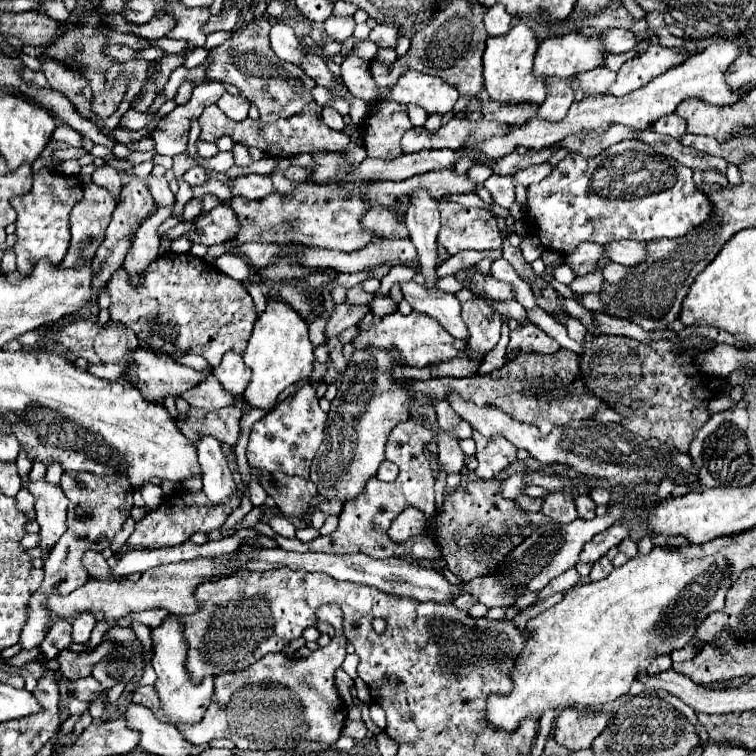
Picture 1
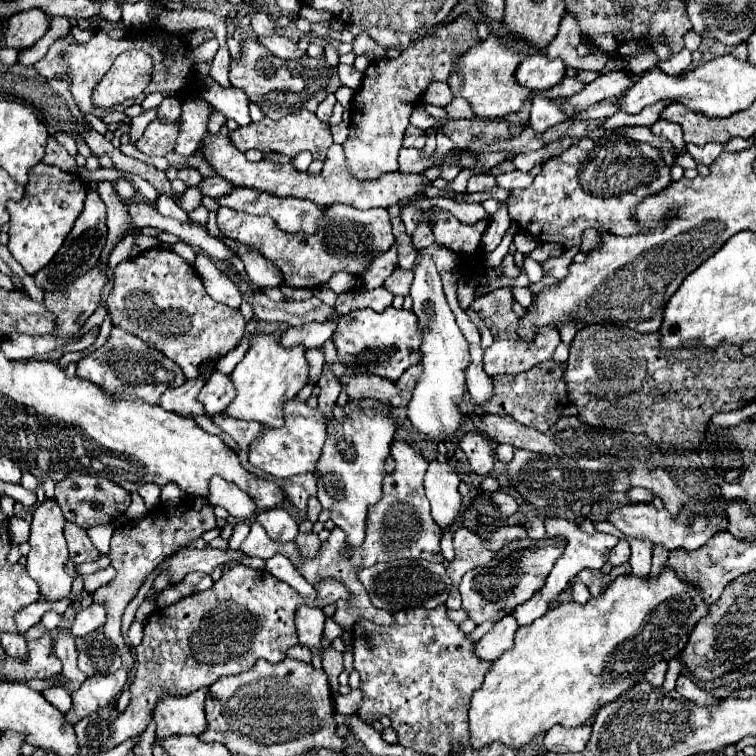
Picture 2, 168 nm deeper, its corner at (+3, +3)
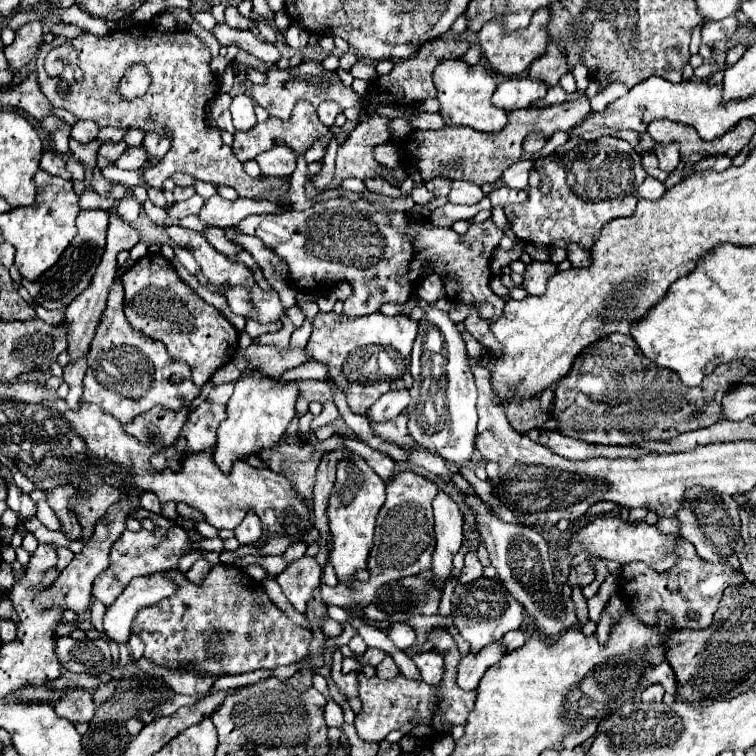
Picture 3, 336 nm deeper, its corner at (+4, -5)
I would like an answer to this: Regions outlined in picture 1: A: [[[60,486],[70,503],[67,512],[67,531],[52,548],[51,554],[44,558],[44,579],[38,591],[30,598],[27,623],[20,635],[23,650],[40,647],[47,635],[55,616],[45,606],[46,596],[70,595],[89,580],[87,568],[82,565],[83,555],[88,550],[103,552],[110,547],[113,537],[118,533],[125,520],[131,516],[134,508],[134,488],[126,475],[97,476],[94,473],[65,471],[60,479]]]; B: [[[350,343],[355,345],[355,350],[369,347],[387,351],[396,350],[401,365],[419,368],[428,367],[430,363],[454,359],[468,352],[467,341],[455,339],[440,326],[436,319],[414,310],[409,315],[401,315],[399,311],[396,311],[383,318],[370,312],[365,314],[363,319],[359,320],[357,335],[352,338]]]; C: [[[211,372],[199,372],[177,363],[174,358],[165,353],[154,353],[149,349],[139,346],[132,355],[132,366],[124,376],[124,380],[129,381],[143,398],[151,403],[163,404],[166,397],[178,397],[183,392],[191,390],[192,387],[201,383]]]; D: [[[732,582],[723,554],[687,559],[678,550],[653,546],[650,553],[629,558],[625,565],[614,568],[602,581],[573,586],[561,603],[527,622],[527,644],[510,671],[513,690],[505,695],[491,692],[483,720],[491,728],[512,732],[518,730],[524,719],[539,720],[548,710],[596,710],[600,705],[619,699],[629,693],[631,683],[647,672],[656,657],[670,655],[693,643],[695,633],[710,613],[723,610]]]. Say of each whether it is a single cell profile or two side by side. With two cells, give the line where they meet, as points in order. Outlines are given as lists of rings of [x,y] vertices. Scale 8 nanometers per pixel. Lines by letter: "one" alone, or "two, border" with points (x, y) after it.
A: one
B: one
C: one
D: one

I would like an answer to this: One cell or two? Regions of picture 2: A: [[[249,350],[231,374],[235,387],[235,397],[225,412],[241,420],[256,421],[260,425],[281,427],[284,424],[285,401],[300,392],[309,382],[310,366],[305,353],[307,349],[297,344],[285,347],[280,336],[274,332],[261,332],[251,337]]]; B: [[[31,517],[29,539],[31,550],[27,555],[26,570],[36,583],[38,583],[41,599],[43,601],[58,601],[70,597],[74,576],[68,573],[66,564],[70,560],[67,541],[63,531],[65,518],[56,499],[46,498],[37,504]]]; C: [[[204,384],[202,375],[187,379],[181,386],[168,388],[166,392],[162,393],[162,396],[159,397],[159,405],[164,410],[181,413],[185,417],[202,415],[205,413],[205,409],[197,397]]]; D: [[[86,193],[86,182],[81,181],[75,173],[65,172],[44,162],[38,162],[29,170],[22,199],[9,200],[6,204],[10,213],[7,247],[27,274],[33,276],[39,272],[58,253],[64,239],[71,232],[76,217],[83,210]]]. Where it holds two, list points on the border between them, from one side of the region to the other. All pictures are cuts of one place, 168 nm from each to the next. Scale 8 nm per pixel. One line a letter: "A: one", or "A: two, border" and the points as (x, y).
A: one
B: one
C: one
D: one

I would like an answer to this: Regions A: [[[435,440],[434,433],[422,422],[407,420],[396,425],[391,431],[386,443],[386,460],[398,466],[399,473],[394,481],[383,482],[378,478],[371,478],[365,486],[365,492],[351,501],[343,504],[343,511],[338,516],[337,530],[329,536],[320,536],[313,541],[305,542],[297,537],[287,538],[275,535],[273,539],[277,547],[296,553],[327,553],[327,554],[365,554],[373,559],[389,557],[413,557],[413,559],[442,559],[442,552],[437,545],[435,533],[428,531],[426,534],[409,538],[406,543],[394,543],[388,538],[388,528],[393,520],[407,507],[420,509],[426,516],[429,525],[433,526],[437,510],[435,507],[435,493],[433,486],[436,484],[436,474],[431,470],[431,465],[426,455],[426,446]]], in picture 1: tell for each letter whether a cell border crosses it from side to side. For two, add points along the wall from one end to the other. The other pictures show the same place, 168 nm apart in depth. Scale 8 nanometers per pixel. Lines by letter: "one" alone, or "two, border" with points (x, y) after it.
A: one

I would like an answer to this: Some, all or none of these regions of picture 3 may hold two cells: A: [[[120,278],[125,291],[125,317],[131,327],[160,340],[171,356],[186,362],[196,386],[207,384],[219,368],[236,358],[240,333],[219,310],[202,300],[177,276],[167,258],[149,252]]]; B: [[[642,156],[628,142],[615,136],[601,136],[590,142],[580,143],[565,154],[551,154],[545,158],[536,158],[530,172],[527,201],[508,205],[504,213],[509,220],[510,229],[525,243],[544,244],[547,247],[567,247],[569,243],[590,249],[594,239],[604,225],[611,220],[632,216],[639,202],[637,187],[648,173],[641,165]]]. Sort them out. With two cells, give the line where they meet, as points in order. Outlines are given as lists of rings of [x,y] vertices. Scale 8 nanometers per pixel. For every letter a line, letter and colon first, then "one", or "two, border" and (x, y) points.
A: one
B: one

